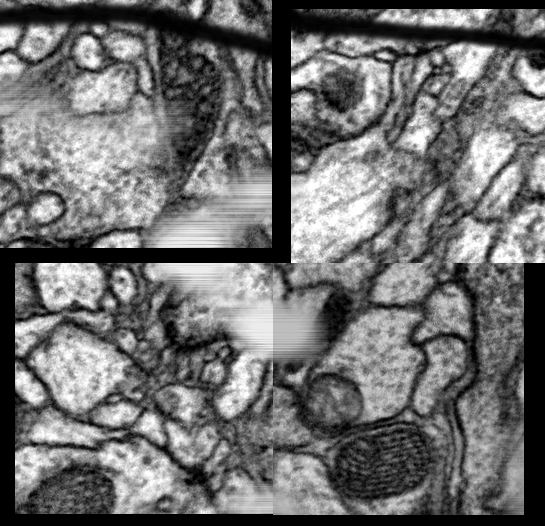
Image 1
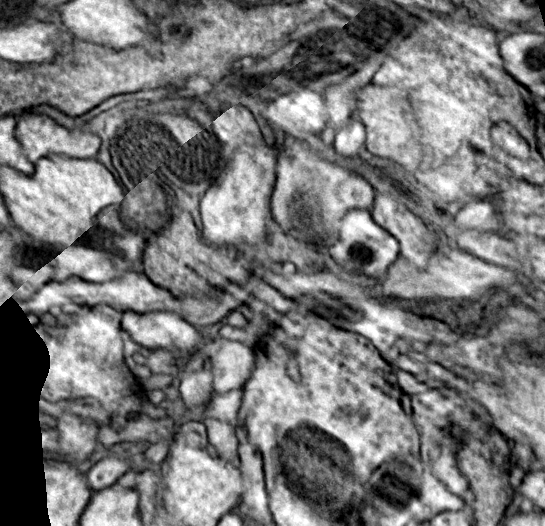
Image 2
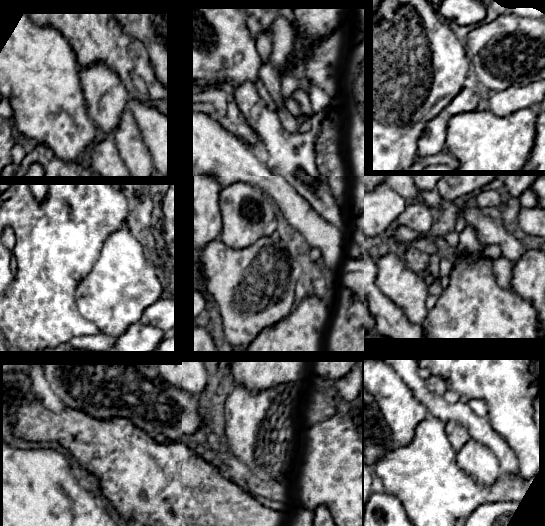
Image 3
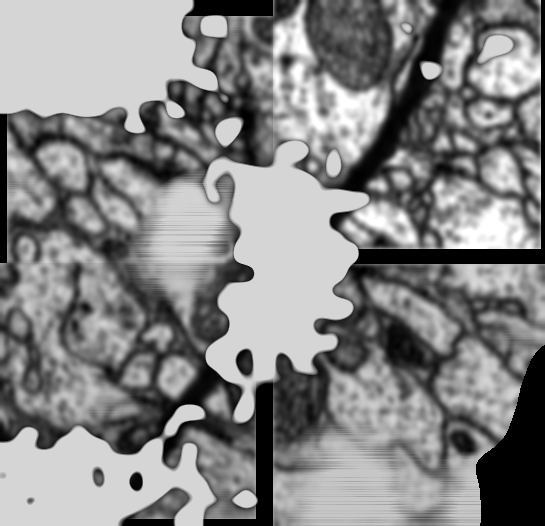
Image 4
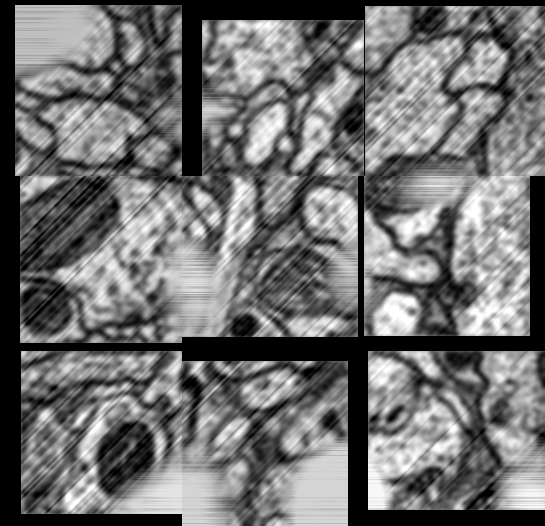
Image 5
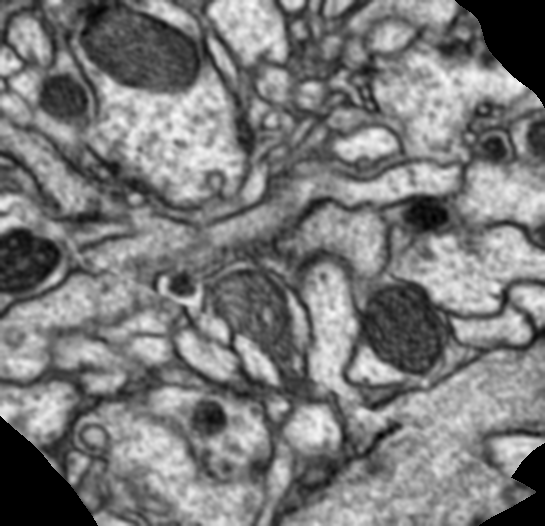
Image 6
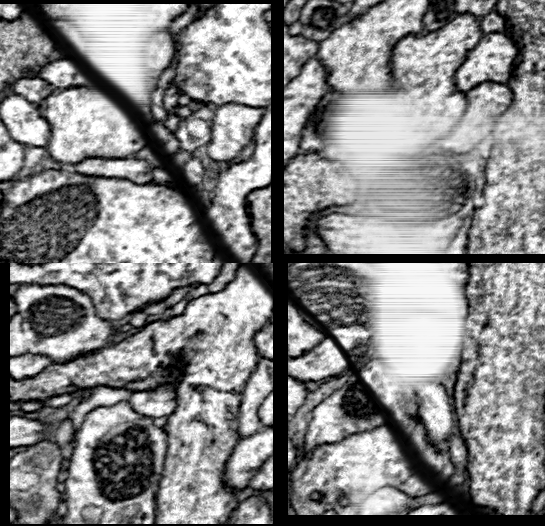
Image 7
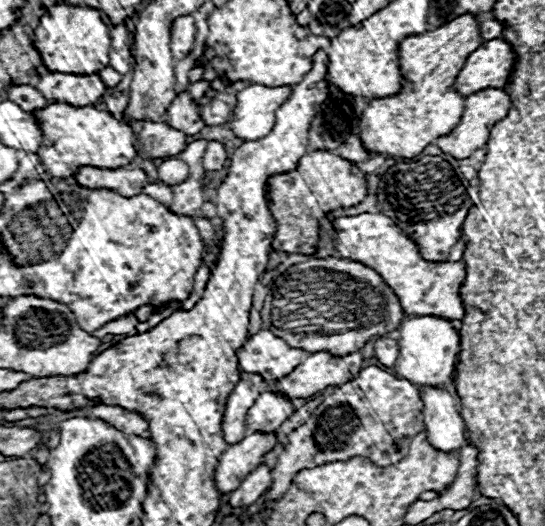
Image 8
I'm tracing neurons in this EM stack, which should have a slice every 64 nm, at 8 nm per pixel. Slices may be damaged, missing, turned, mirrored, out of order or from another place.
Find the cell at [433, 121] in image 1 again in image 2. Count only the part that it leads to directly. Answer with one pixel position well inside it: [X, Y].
[523, 343]

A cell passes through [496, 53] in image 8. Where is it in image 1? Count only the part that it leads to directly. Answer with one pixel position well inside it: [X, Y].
[448, 310]

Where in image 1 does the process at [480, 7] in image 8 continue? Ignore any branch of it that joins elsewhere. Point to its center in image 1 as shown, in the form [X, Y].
[404, 284]

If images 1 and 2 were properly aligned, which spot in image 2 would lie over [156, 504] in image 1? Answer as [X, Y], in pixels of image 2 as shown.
[295, 380]

